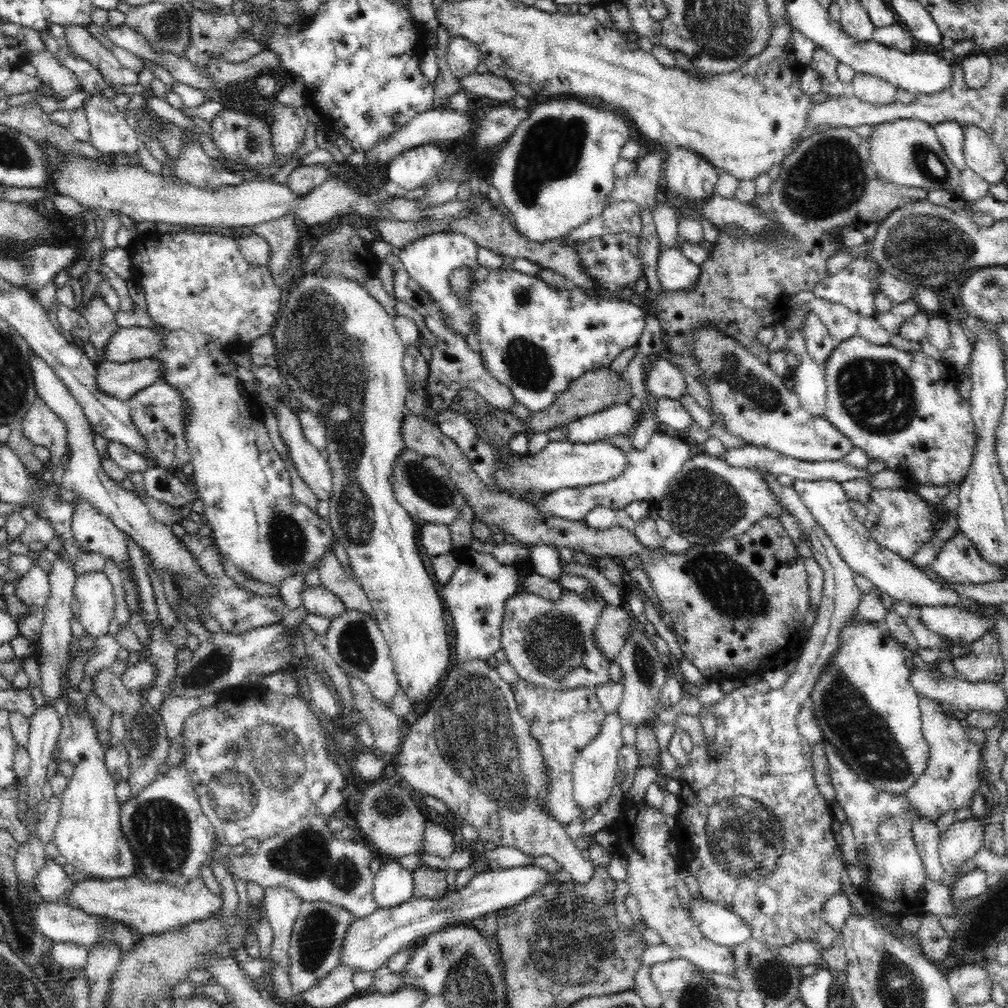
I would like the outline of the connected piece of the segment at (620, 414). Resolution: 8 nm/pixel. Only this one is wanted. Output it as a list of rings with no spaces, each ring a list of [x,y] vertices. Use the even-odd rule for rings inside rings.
[[[630,403],[612,404],[600,412],[583,416],[567,424],[567,440],[575,443],[602,441],[606,436],[630,434],[639,415]]]

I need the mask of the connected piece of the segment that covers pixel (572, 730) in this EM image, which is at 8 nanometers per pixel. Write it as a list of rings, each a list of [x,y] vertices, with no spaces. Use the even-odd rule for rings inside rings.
[[[522,678],[512,683],[510,687],[514,691],[520,713],[530,721],[530,733],[539,743],[544,763],[550,769],[548,796],[544,807],[560,825],[568,826],[570,823],[576,823],[586,808],[576,804],[573,799],[574,761],[578,753],[598,736],[606,716],[598,701],[596,687],[581,686],[575,689],[554,690],[529,683]]]

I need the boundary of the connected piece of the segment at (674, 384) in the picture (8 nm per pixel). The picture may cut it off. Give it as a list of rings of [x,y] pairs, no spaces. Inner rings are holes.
[[[659,357],[652,367],[645,373],[644,377],[647,389],[657,398],[673,398],[680,400],[688,392],[684,374],[672,362]]]

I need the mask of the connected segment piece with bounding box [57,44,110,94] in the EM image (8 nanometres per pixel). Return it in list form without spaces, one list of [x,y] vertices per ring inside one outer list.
[[[60,44],[57,58],[60,65],[74,72],[76,77],[80,79],[81,90],[94,94],[96,92],[102,92],[104,88],[110,86],[110,84],[104,81],[102,73],[92,64],[82,59],[70,57],[70,51],[66,49],[65,44]]]

